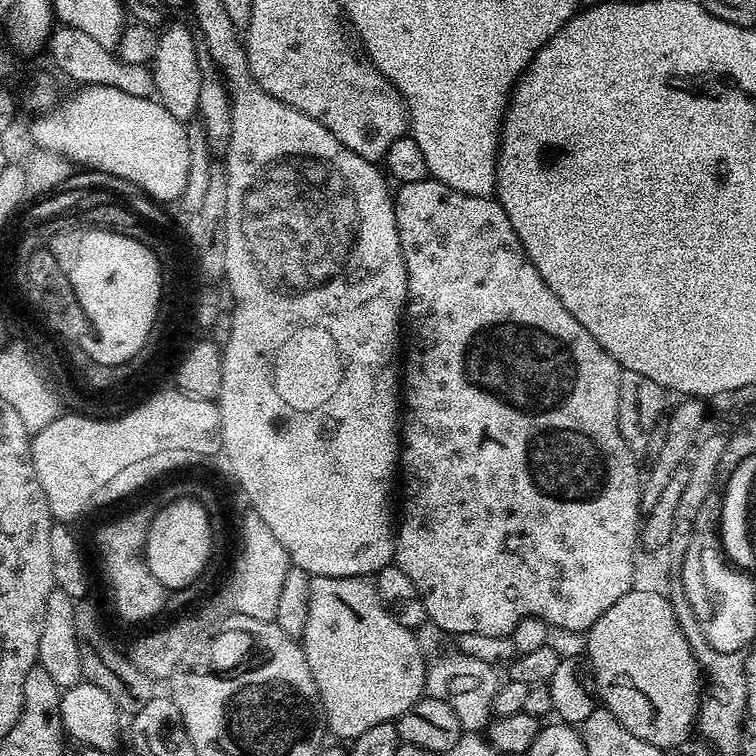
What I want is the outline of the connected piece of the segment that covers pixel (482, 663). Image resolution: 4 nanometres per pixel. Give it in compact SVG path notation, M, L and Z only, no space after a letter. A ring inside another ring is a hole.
M424 622L421 628L415 629L415 634L428 666L428 677L424 683L427 695L446 702L446 706L458 714L458 722L465 733L483 733L494 719L495 696L502 685L502 677L488 664L507 665L513 659L510 654L510 638L500 636L498 642L498 636L490 634L459 634L455 640L460 653L440 652L440 643L446 640L446 636L436 624ZM476 644L500 644L500 652L484 652L482 648L476 648Z

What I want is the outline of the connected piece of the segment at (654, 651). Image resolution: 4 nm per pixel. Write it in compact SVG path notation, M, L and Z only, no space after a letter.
M627 592L625 596L618 598L618 602L614 602L614 606L610 606L610 610L606 610L606 614L602 614L602 618L598 618L598 622L594 622L594 626L588 629L586 633L586 639L588 639L586 659L591 667L592 675L596 678L598 696L602 701L603 707L612 712L614 718L618 718L618 722L622 722L622 726L626 726L626 730L630 730L630 734L635 734L637 738L642 738L642 742L650 742L650 746L671 750L671 748L678 747L679 744L686 743L688 735L694 732L698 724L702 673L699 664L696 663L696 656L692 653L690 642L686 642L686 638L678 626L678 618L672 609L671 599L667 595L664 596L662 594Z

